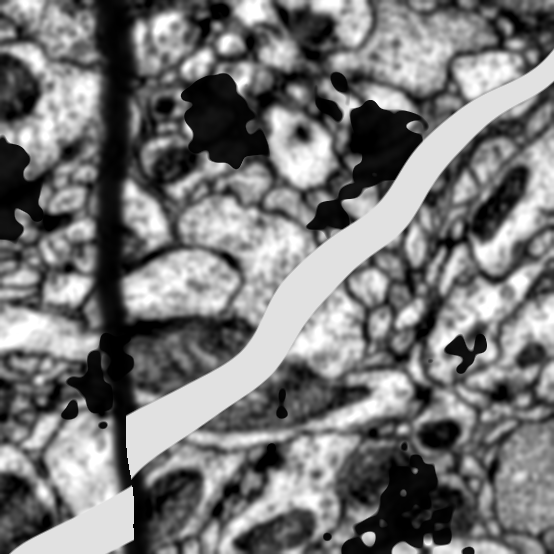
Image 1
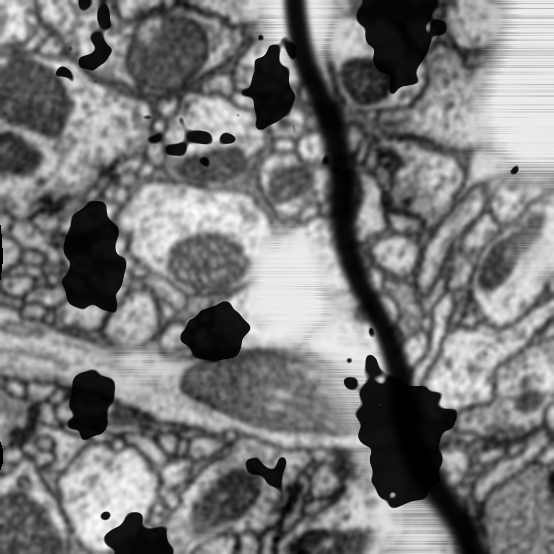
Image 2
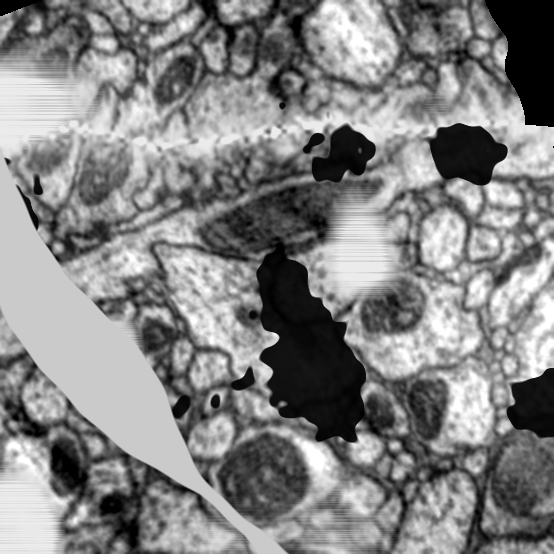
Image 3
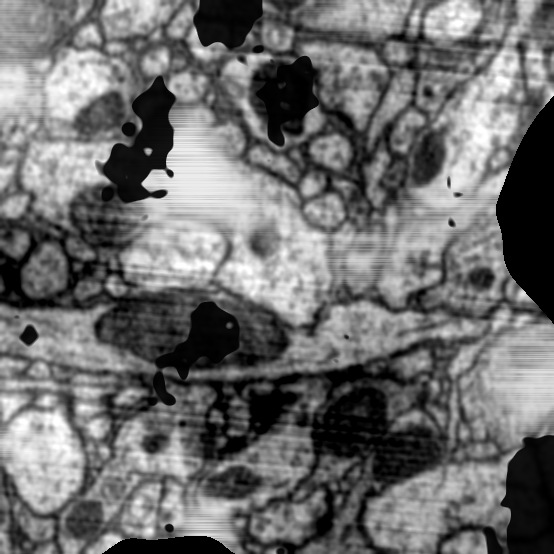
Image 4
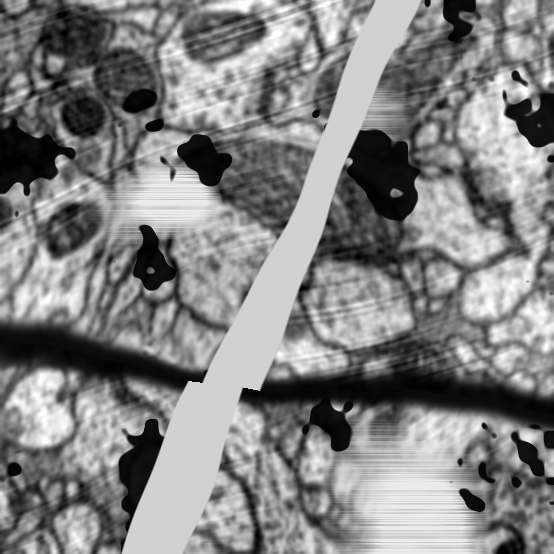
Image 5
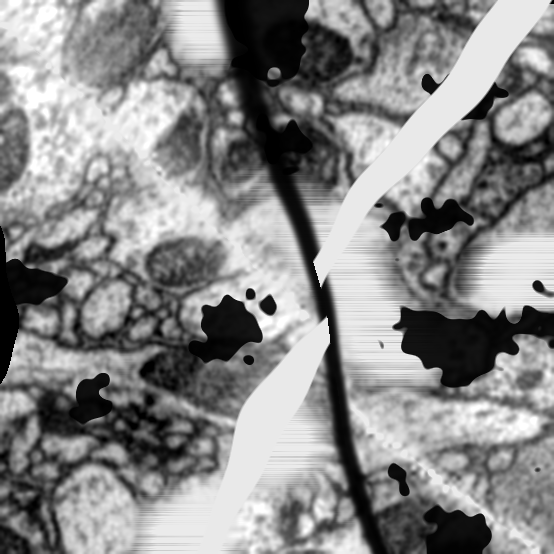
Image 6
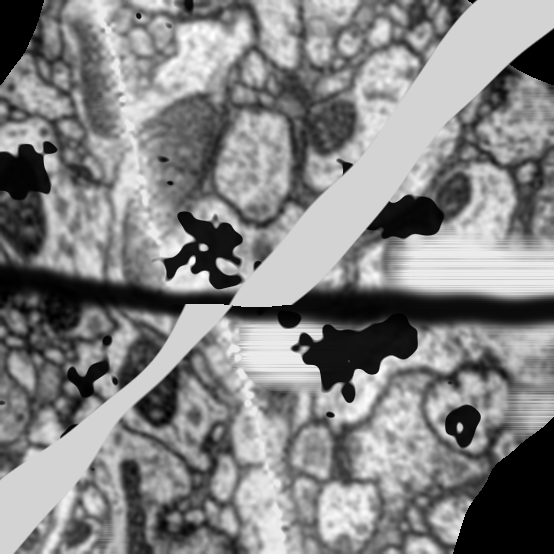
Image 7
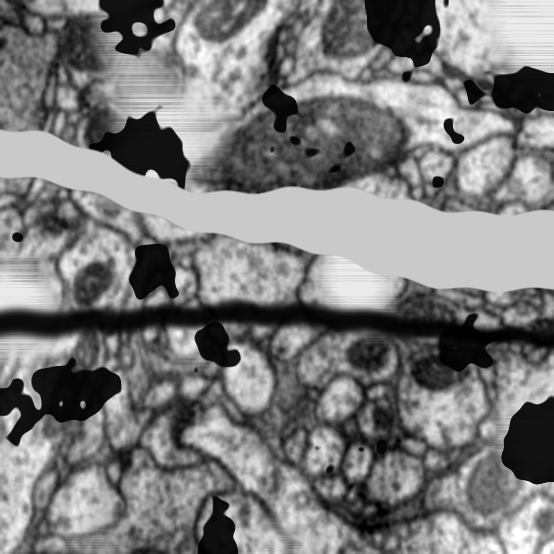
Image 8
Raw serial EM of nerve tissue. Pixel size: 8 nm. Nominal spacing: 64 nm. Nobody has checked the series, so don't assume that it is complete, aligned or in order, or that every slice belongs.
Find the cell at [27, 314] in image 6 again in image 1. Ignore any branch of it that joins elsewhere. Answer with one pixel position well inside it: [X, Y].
[67, 289]

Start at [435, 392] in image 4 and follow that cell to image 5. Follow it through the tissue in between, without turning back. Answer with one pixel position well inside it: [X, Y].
[40, 83]

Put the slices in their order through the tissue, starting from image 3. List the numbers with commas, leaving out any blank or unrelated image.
3, 6, 4, 2, 1, 8, 5, 7

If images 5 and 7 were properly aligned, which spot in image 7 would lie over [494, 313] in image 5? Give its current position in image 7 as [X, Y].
[301, 42]

